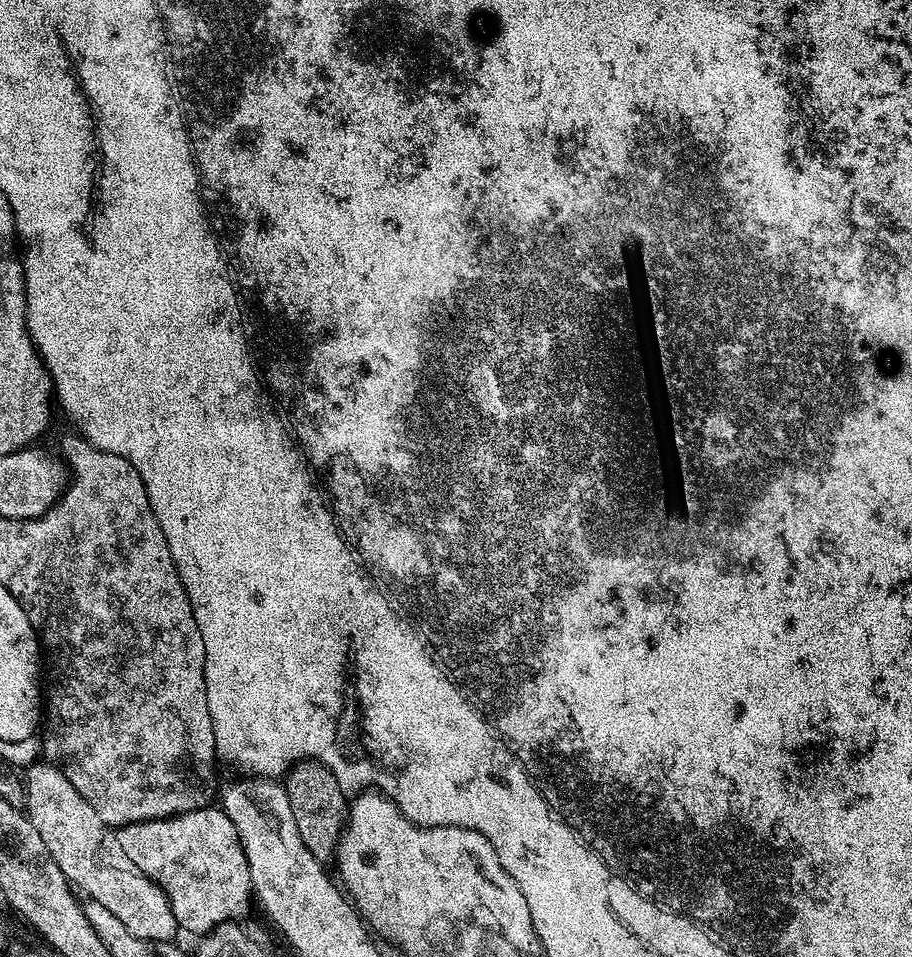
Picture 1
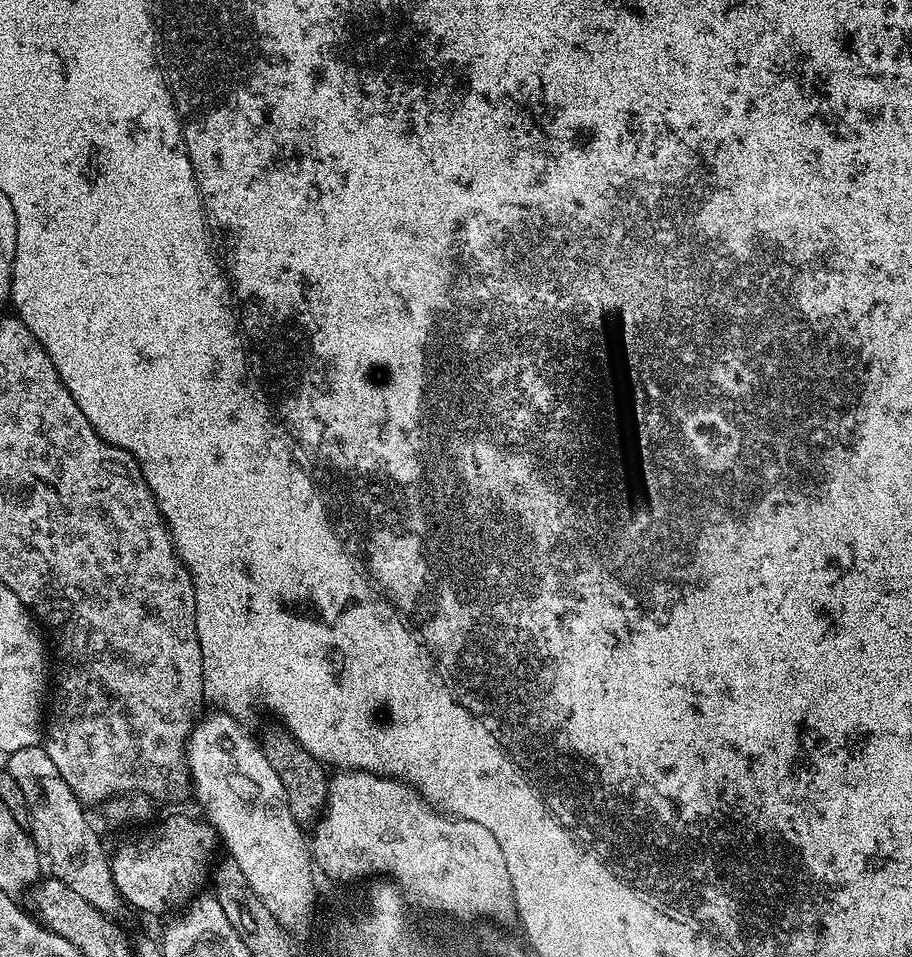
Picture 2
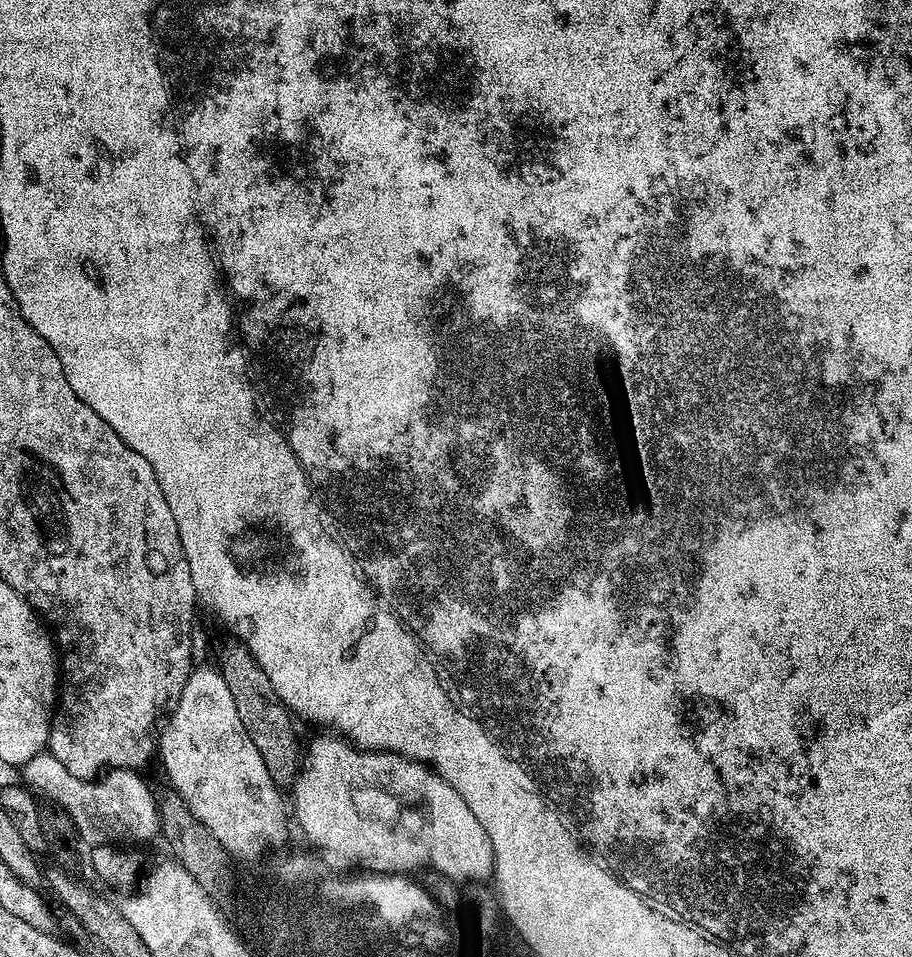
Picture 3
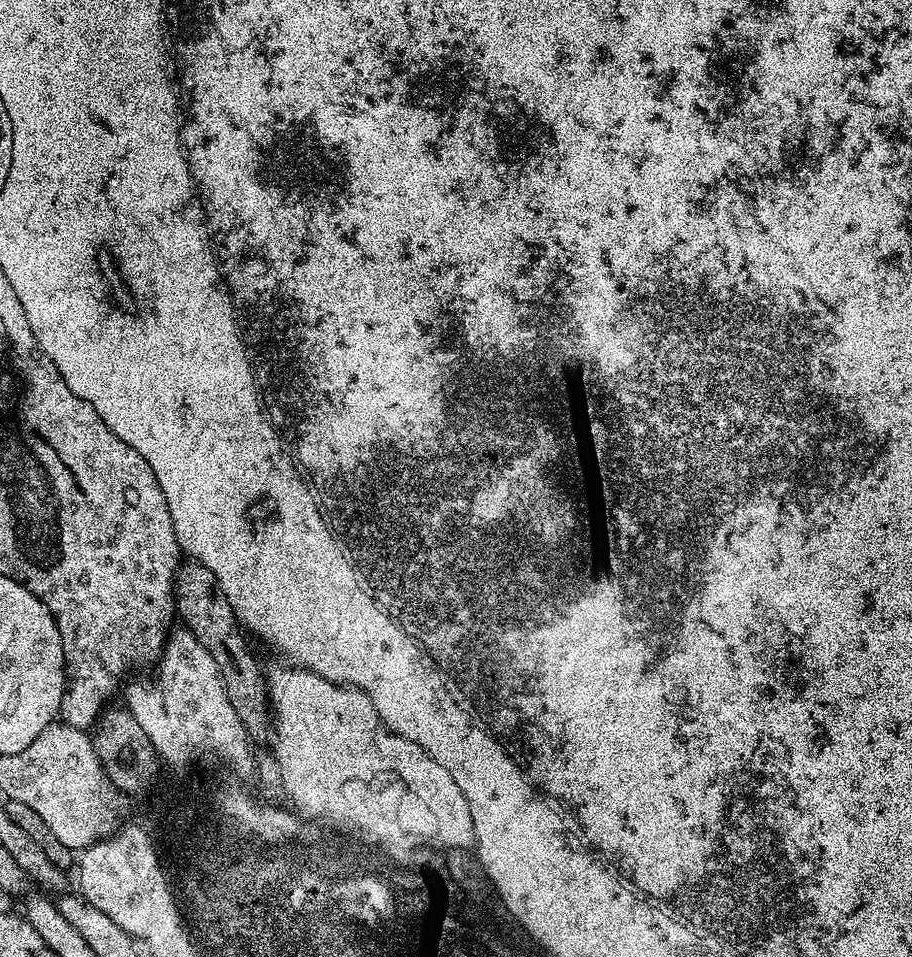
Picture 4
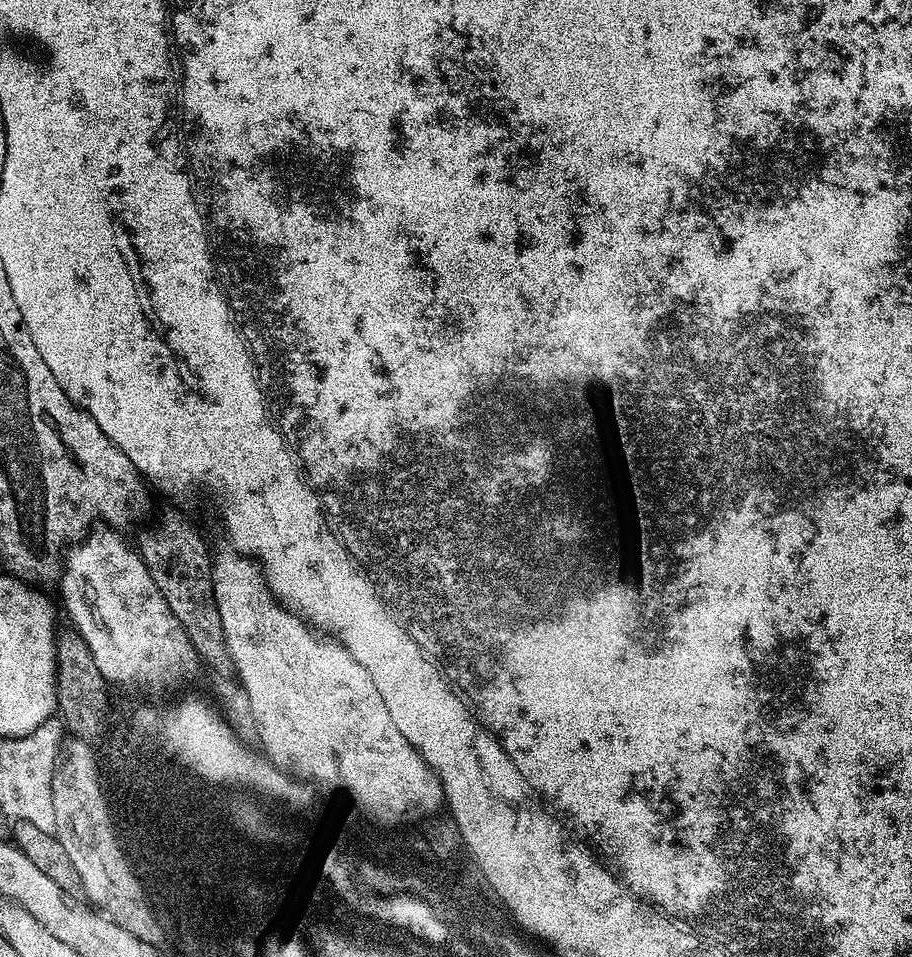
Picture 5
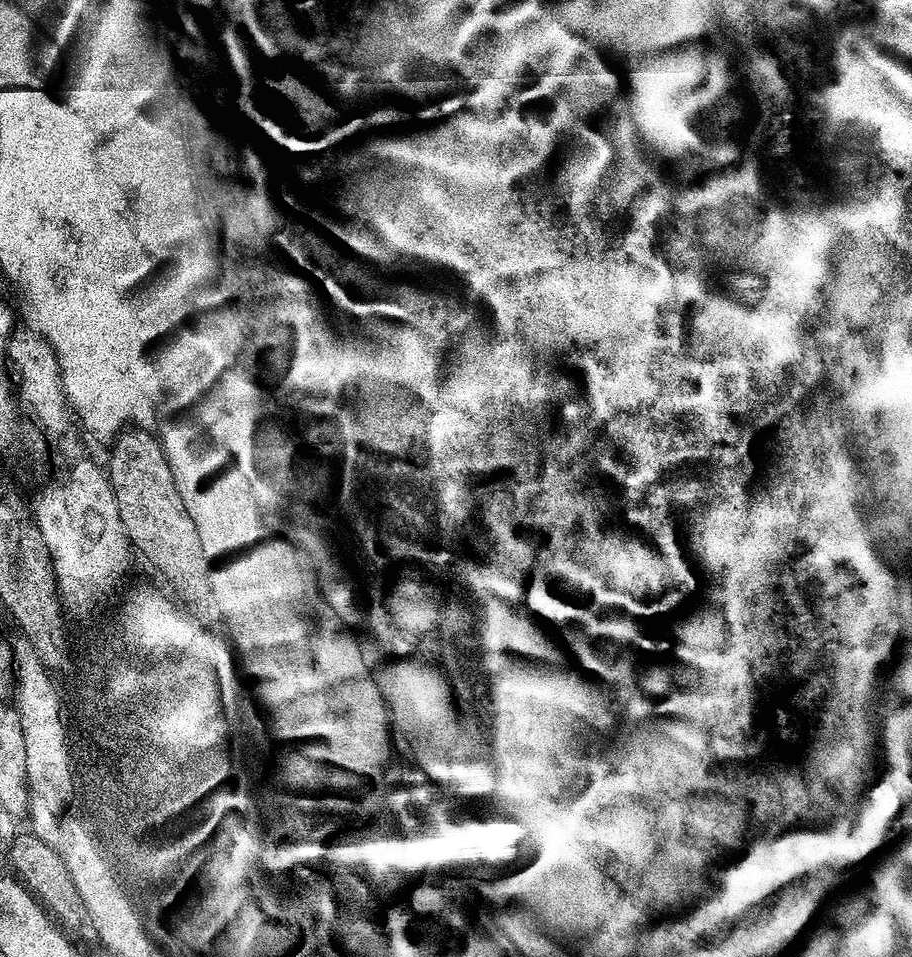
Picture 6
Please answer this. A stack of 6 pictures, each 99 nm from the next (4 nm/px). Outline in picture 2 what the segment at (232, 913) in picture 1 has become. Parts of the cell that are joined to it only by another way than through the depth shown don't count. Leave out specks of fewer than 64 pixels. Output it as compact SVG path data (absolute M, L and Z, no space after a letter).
M172 816L146 829L141 836L126 841L116 853L111 853L113 880L123 899L136 908L144 908L147 904L174 904L185 894L199 893L203 884L205 887L210 876L207 864L215 848L218 848L218 837L211 824L200 818L191 820L188 816Z

